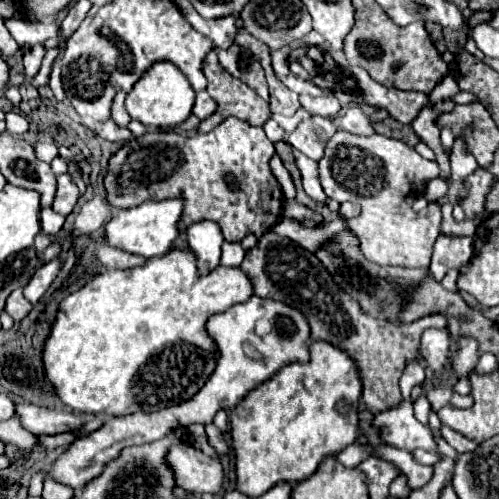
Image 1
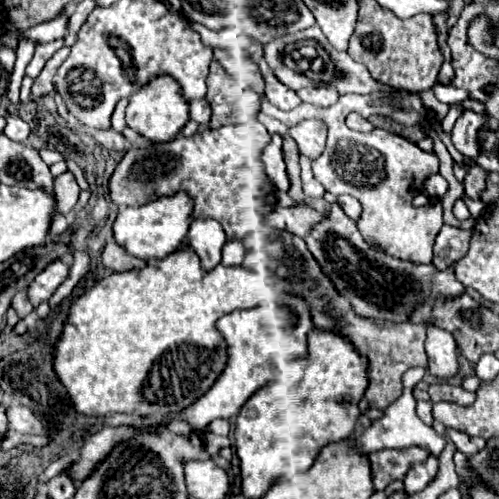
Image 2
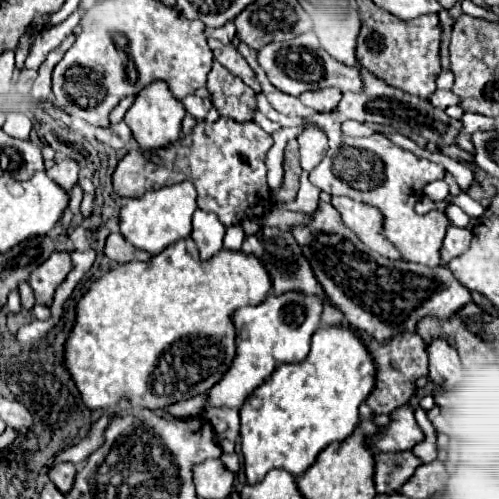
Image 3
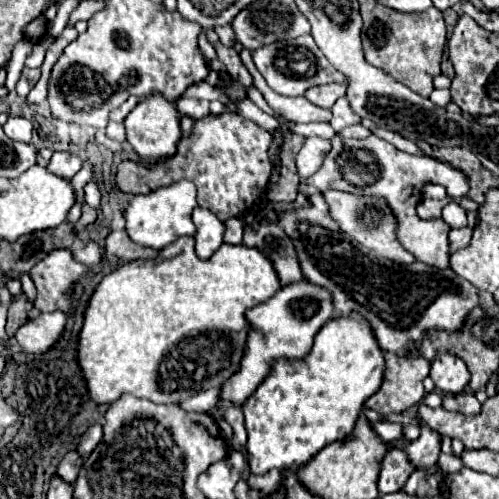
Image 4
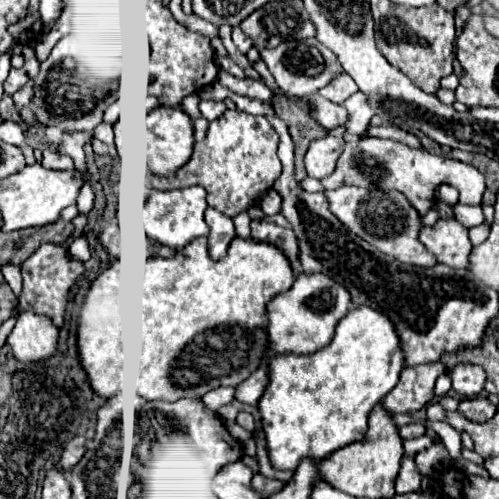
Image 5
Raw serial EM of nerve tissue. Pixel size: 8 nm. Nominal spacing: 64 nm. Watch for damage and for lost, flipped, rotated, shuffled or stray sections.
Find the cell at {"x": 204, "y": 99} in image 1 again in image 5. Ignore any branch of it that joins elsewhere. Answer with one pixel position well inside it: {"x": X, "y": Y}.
{"x": 210, "y": 109}

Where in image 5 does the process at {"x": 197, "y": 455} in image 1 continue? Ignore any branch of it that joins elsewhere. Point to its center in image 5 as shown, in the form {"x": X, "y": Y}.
{"x": 231, "y": 485}

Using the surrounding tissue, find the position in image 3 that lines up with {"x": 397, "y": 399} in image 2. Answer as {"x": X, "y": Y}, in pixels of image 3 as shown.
{"x": 397, "y": 404}

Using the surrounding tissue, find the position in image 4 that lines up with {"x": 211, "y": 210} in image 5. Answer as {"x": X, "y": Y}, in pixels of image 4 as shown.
{"x": 199, "y": 210}

